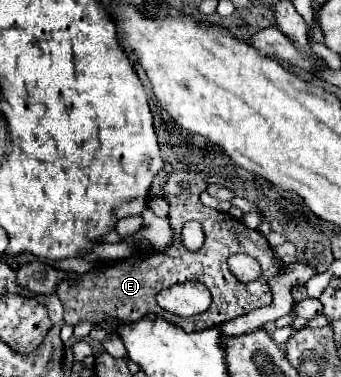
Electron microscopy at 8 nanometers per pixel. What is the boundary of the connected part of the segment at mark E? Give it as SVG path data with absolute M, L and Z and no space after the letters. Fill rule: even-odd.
M174 173L164 185L164 197L170 201L170 225L174 229L172 245L166 251L150 251L144 255L132 255L128 259L116 261L114 265L100 265L100 269L94 273L78 275L78 285L70 285L62 281L56 293L64 305L64 323L72 327L78 321L88 321L92 325L98 325L104 319L114 319L120 323L134 323L146 315L156 315L190 333L190 331L222 325L258 307L270 305L272 291L270 291L270 285L266 283L270 281L270 277L282 273L284 263L274 257L272 247L268 245L266 237L260 231L248 229L242 221L230 217L228 213L220 213L216 209L204 207L198 199L198 195L204 189L206 189L206 181L202 177L192 175L192 173ZM184 179L190 185L188 189L182 189ZM188 219L196 219L204 229L204 245L198 251L190 251L182 243L182 227ZM234 253L246 253L260 263L262 271L260 271L260 277L254 281L254 285L242 285L228 269L226 261ZM186 281L200 281L210 289L212 293L210 309L188 319L160 309L156 303L158 291L168 289L176 283L186 283Z

